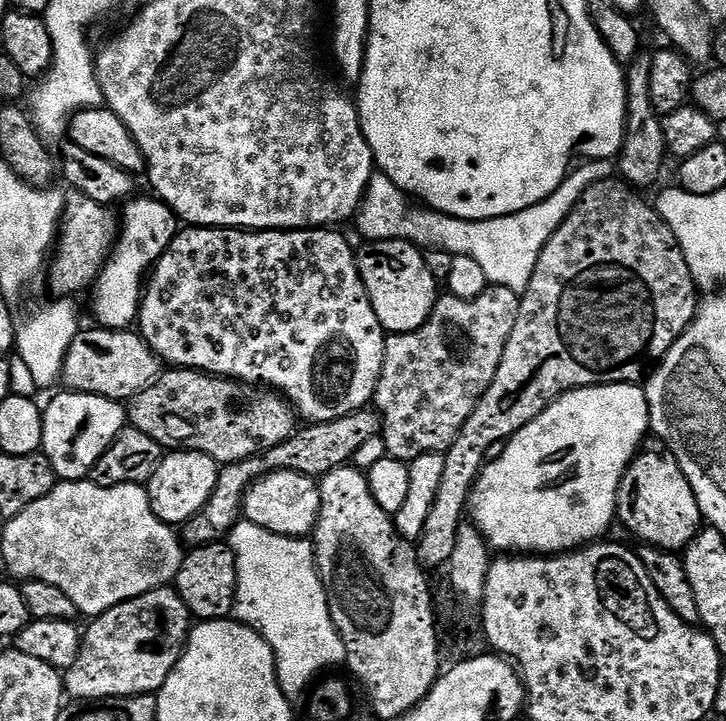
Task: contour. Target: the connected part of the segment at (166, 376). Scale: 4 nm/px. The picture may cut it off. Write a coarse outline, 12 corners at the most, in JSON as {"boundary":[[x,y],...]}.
{"boundary":[[161,371],[131,427],[220,466],[295,436],[281,393]]}

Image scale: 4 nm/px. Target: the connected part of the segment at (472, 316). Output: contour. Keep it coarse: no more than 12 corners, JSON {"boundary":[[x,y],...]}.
{"boundary":[[520,296],[437,299],[385,339],[391,459],[443,454],[498,374]]}

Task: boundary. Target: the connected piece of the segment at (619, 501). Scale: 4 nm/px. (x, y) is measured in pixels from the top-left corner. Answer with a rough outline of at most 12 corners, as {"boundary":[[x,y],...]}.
{"boundary":[[660,440],[636,453],[618,520],[679,553],[702,527],[678,458]]}

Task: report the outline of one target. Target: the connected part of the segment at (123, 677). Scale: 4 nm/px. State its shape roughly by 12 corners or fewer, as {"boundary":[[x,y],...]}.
{"boundary":[[175,587],[100,617],[63,677],[76,702],[159,693],[194,617]]}

